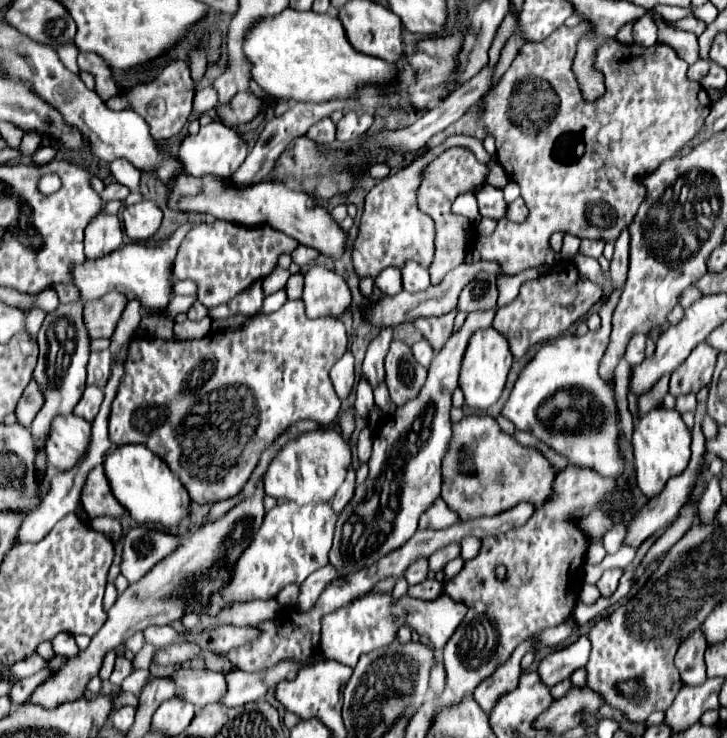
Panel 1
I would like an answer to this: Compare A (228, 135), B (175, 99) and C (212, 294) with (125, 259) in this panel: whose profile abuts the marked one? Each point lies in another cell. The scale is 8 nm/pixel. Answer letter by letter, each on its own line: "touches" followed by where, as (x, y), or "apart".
A: apart
B: apart
C: touches (176, 253)

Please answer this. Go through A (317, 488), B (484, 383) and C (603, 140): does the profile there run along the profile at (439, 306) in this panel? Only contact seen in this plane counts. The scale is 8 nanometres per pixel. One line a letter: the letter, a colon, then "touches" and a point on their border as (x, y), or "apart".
A: apart
B: apart
C: touches (495, 262)

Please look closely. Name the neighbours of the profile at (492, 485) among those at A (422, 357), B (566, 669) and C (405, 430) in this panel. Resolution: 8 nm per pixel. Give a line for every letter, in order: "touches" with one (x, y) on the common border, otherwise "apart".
A: apart
B: apart
C: touches (444, 458)

